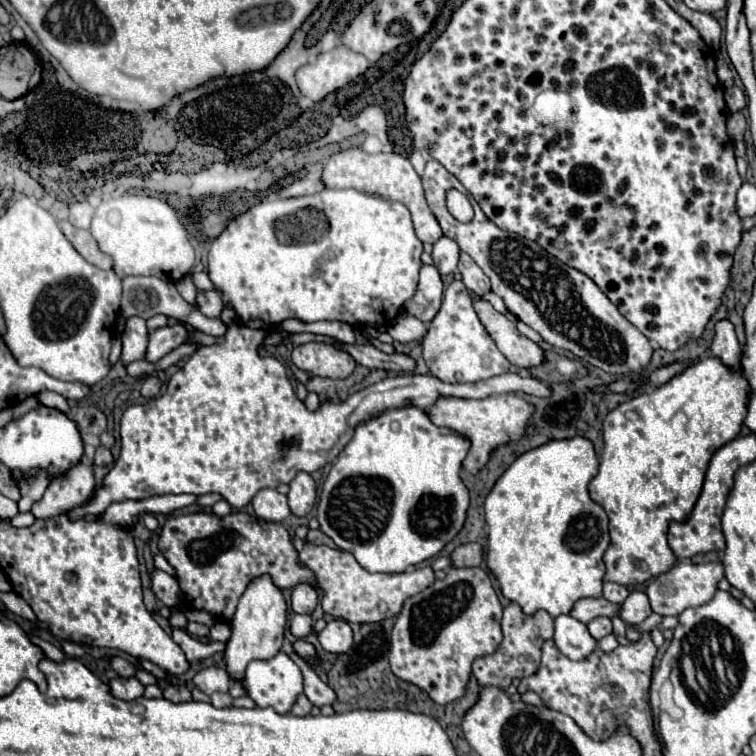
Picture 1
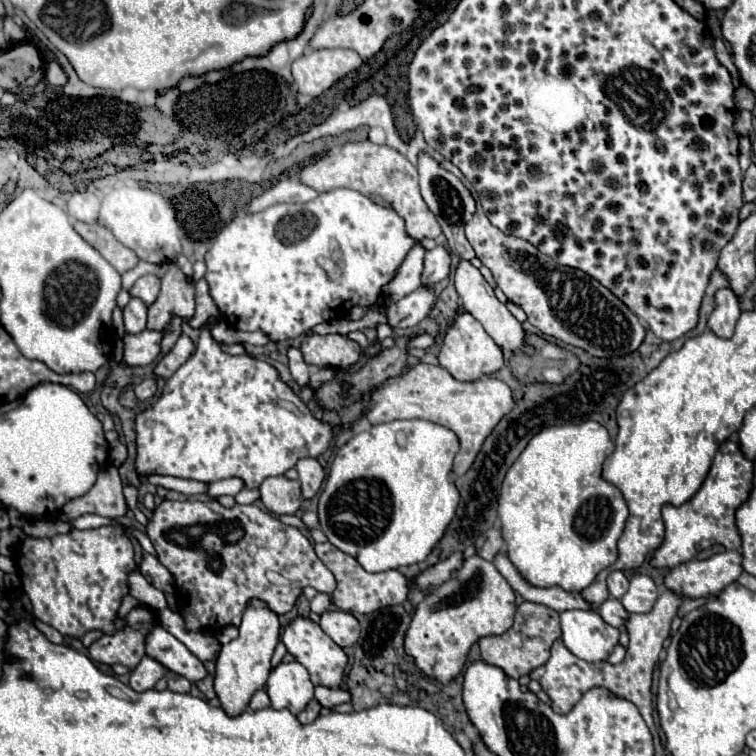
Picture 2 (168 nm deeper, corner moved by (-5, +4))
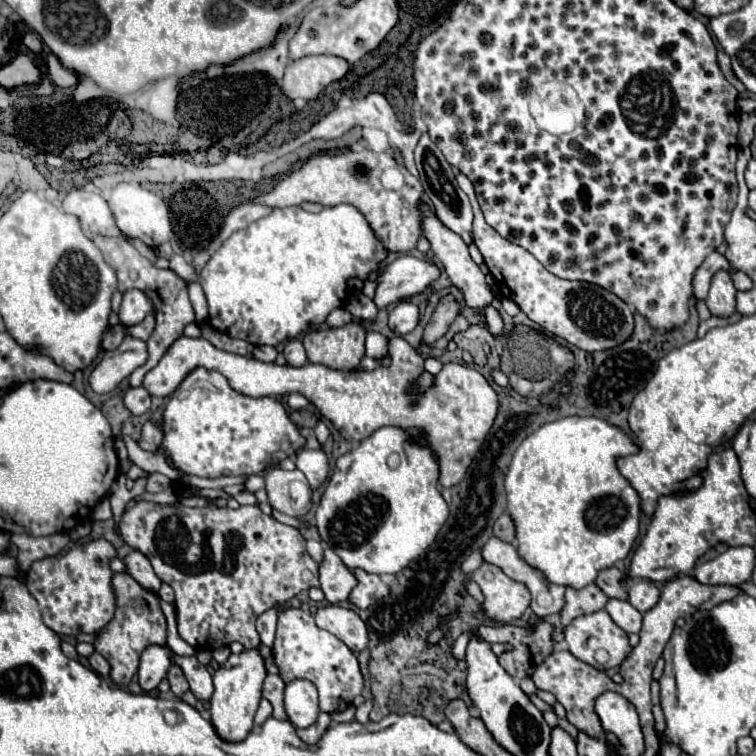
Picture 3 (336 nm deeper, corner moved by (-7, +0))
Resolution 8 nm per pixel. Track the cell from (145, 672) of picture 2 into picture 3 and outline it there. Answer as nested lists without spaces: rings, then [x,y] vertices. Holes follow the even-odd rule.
[[[150,645],[142,657],[140,657],[140,667],[138,667],[138,685],[144,691],[154,691],[158,683],[166,677],[172,661],[172,651],[168,647],[158,647]]]

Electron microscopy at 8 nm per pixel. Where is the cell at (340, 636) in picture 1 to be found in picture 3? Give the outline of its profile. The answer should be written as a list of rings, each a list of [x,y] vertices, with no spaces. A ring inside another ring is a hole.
[[[328,605],[328,607],[318,609],[314,617],[320,629],[326,629],[332,635],[336,635],[340,641],[346,643],[350,651],[358,653],[366,649],[368,645],[366,625],[352,609],[344,609],[340,605]]]

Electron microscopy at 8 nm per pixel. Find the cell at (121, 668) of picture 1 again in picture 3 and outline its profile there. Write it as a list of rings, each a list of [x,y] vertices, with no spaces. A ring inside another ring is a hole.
[[[116,573],[114,575],[114,591],[116,591],[116,615],[114,619],[98,633],[94,649],[112,665],[110,677],[118,685],[126,685],[132,675],[138,671],[140,655],[150,645],[164,647],[166,643],[166,619],[158,605],[158,597],[152,591],[142,589],[130,575]]]

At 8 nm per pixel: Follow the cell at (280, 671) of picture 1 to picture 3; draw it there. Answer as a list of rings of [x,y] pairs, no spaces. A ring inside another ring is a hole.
[[[294,679],[286,683],[284,689],[284,709],[294,727],[308,727],[316,721],[318,709],[318,691],[308,679]]]

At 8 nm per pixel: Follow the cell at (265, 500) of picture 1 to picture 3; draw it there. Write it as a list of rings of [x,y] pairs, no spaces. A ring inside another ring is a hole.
[[[270,469],[268,473],[264,473],[264,481],[266,481],[266,491],[268,491],[268,503],[272,505],[272,509],[292,515],[292,517],[302,517],[306,513],[304,511],[294,511],[290,505],[290,483],[292,481],[306,481],[306,477],[294,469],[294,471],[284,471],[284,469]]]

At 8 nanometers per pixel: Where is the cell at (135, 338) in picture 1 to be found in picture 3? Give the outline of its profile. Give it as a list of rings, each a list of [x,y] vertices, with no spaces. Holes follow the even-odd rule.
[[[130,289],[124,293],[122,299],[122,307],[118,311],[118,317],[124,325],[132,327],[144,321],[144,317],[152,311],[152,303],[150,299],[140,291],[140,289]]]

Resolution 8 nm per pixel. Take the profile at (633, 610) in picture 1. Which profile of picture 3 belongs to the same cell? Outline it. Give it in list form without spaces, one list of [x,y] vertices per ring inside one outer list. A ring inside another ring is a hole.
[[[636,579],[630,583],[630,605],[634,609],[638,609],[640,613],[646,613],[648,609],[652,609],[656,603],[658,603],[658,597],[660,597],[660,591],[658,587],[648,581],[648,579]]]

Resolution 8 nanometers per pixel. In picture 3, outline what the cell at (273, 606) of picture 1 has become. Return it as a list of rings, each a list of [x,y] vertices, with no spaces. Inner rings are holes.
[[[244,649],[242,653],[232,653],[224,665],[214,673],[214,695],[210,699],[210,719],[226,741],[244,739],[254,727],[254,713],[262,699],[262,683],[266,679],[264,657],[260,649]]]

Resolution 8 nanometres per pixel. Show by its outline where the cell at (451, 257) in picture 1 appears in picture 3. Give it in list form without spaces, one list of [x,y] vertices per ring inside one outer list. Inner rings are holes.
[[[402,255],[384,267],[373,301],[378,309],[386,309],[400,299],[428,291],[438,277],[440,269],[432,261]]]

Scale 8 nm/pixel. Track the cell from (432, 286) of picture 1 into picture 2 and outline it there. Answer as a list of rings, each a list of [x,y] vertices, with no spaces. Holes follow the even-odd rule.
[[[420,287],[414,293],[406,295],[400,301],[394,301],[388,309],[386,309],[386,317],[388,317],[388,325],[394,329],[412,329],[416,327],[434,307],[434,291]]]

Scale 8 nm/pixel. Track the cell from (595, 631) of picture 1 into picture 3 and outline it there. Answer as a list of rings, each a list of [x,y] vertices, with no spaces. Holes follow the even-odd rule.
[[[610,599],[606,603],[606,613],[612,617],[612,621],[624,629],[626,633],[638,633],[642,627],[642,615],[628,603],[620,599]]]

